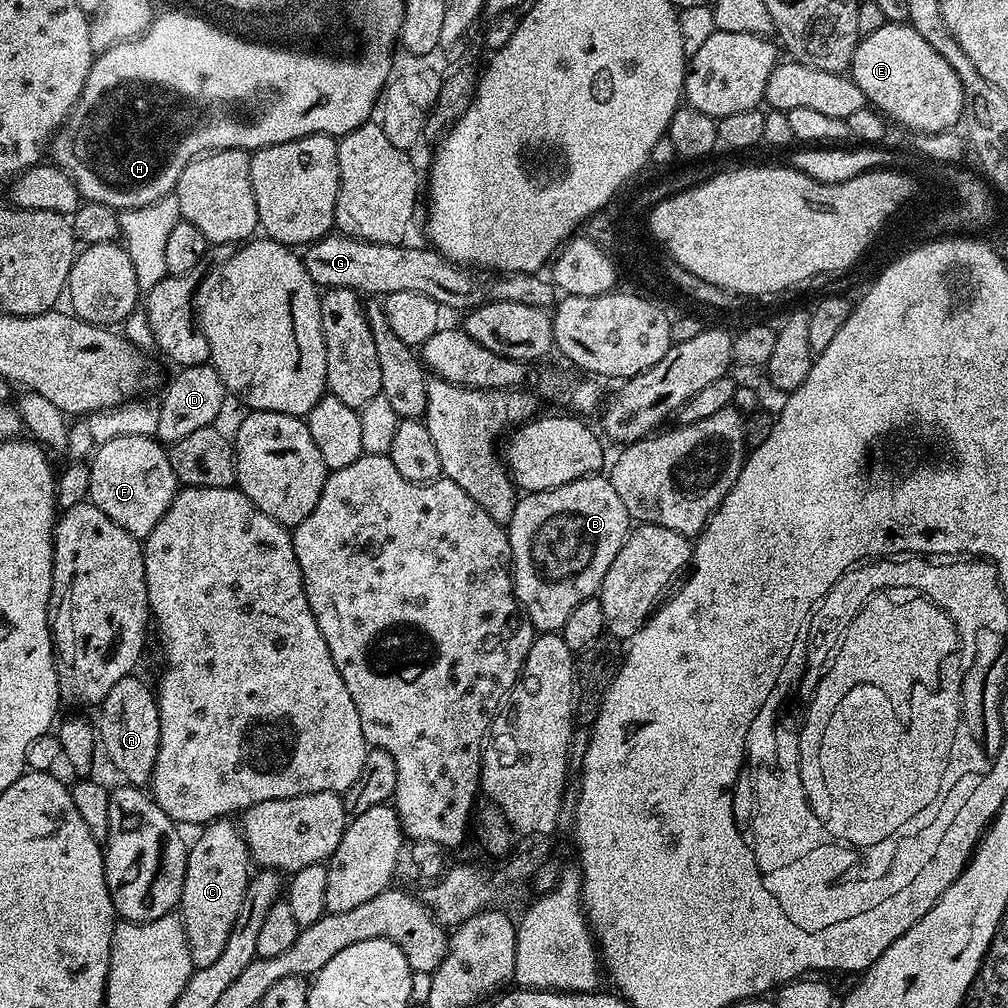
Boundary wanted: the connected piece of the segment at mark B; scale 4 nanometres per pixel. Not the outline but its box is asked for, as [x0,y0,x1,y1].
[506,474,630,633]

